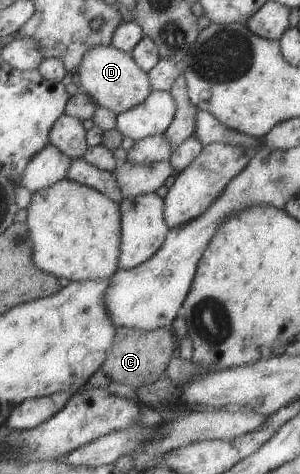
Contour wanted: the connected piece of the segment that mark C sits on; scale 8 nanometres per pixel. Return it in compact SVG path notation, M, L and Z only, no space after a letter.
M128 326L116 327L112 348L100 368L111 381L129 385L134 389L157 380L176 351L176 338L168 328L144 331Z

